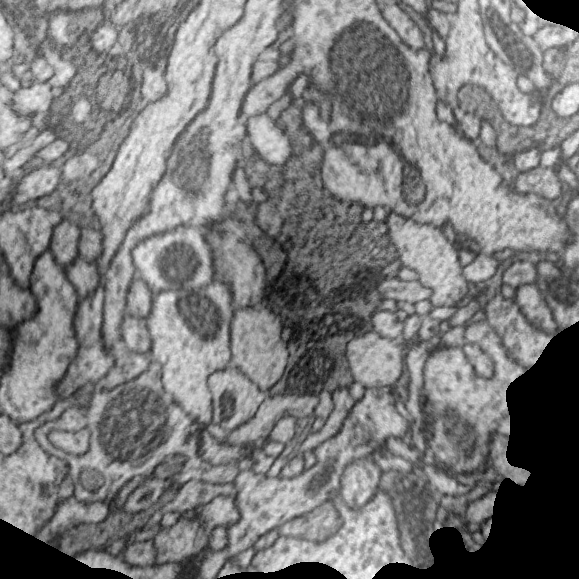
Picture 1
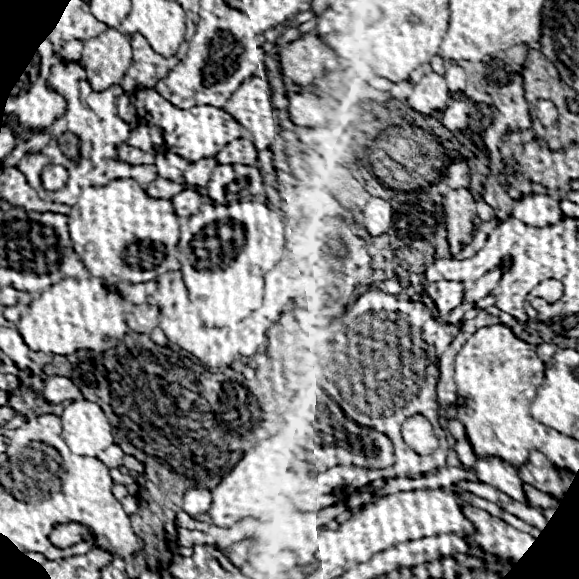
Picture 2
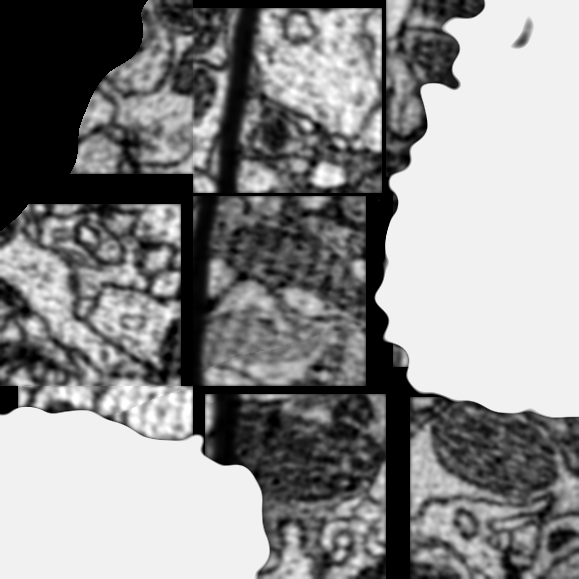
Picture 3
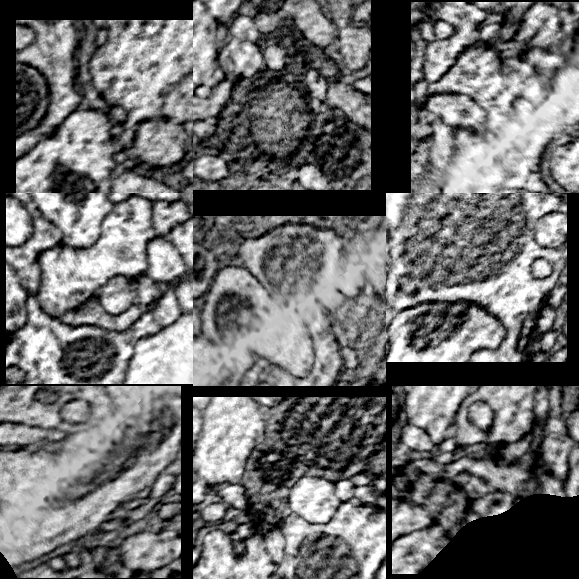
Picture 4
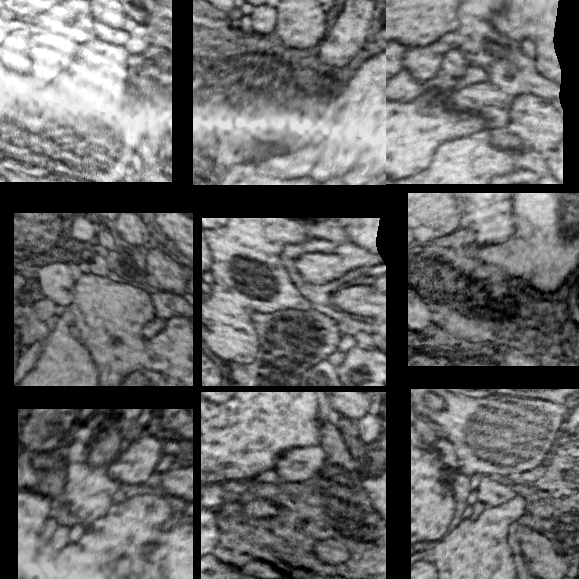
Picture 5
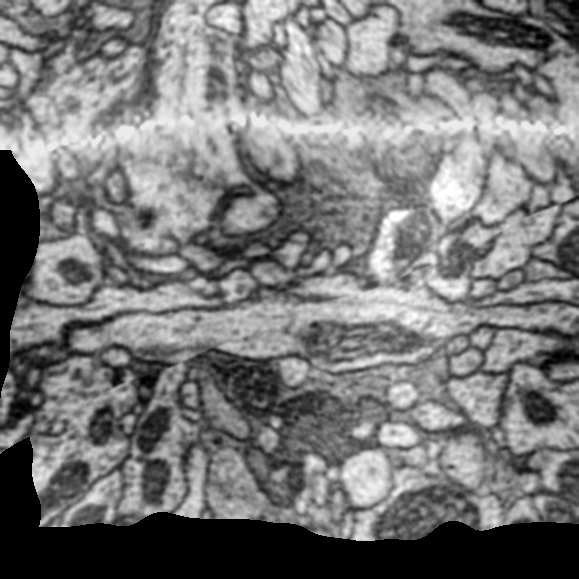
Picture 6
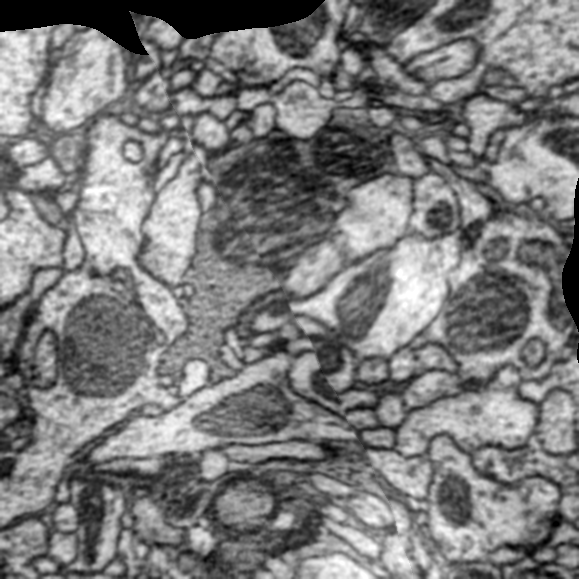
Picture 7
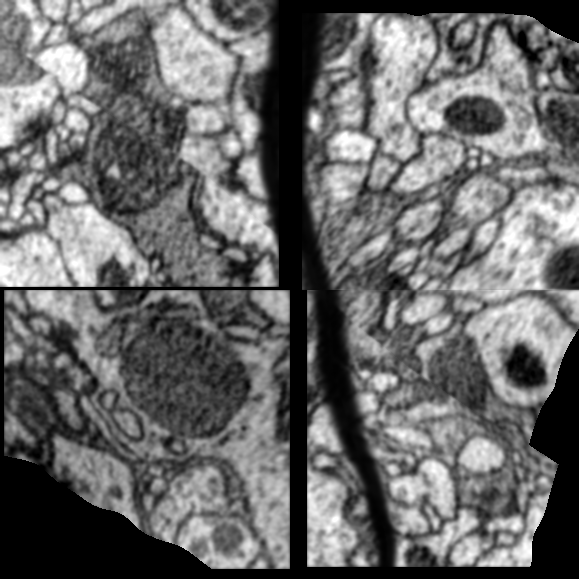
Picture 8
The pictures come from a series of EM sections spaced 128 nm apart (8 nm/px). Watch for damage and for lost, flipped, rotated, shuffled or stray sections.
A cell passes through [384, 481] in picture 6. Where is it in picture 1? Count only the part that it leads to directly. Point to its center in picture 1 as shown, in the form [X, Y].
[34, 100]

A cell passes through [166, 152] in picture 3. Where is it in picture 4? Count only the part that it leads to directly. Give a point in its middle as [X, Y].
[64, 175]

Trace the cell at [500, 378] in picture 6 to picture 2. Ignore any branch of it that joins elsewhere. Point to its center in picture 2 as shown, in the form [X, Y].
[249, 105]

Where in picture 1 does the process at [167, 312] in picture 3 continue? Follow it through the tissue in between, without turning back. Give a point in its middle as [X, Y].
[191, 338]

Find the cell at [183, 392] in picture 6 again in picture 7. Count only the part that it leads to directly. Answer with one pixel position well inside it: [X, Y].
[126, 543]

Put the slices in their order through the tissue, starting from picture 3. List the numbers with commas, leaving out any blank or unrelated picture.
3, 5, 2, 4, 8, 7, 1, 6

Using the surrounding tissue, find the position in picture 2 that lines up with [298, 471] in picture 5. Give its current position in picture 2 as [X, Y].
[531, 195]

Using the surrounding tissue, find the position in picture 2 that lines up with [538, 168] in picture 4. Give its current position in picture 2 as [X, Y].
[468, 336]

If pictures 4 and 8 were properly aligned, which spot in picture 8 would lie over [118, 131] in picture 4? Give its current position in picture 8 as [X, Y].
[499, 168]

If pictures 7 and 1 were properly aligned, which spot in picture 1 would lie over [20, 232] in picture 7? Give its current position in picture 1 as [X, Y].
[499, 97]

